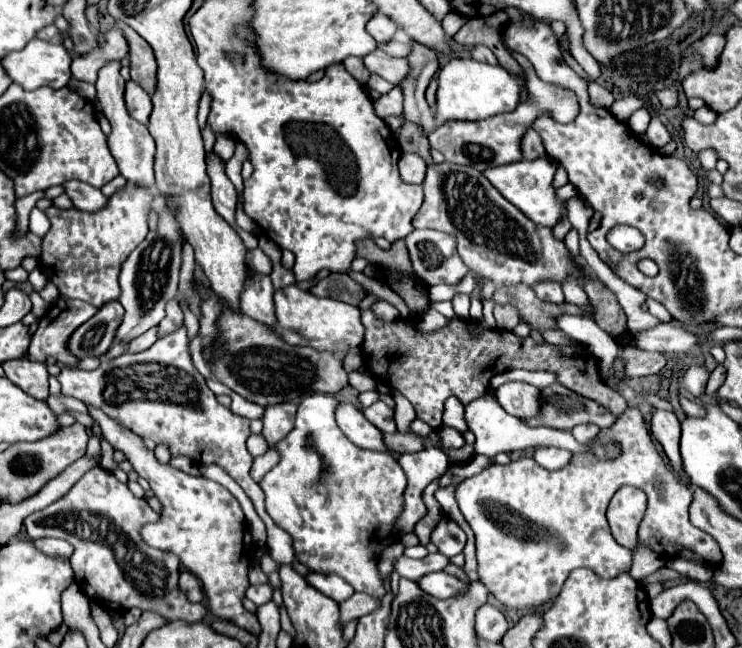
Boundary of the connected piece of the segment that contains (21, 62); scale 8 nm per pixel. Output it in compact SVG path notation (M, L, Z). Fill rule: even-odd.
M41 39L29 41L29 45L25 45L25 49L17 53L9 53L9 57L1 61L1 65L11 81L27 91L43 85L61 89L71 79L71 55L67 53L67 49L63 45Z

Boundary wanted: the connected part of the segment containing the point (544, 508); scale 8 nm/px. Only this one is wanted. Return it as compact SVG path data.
M627 409L613 427L601 429L595 441L617 441L621 445L621 457L617 457L615 461L599 461L589 453L573 455L573 461L567 467L557 471L547 471L541 465L537 465L533 459L523 457L519 461L511 461L509 465L491 465L457 485L455 497L457 497L459 509L465 515L477 539L479 577L483 585L489 589L489 593L497 597L505 607L531 609L531 607L543 605L545 601L555 599L567 575L577 567L593 569L597 575L605 579L613 579L619 573L631 569L631 551L621 547L613 539L607 517L605 517L609 499L623 485L639 487L641 491L645 491L647 513L643 521L639 523L639 539L645 545L649 545L655 553L659 553L659 557L667 557L669 561L677 557L681 549L689 549L705 557L709 563L721 561L721 549L717 541L709 533L691 525L689 505L691 505L693 493L681 479L677 479L665 467L643 423L643 417L637 409Z

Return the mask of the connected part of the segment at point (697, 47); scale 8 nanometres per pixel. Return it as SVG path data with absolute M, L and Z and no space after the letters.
M707 35L707 37L699 39L697 43L693 43L693 45L683 53L683 57L687 57L691 51L697 51L697 53L703 55L705 69L709 69L709 67L715 67L715 65L717 65L717 57L721 55L723 47L725 47L725 37Z

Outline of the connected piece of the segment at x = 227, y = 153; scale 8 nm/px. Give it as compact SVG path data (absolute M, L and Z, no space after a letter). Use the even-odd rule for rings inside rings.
M216 134L216 141L213 147L215 153L226 163L234 154L235 140L224 134Z

